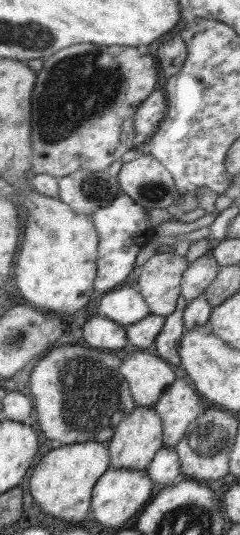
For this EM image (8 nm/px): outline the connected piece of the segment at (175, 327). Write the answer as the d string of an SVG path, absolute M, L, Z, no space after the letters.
M180 296L178 299L176 310L171 315L166 315L166 320L161 330L157 335L155 349L157 355L170 363L180 366L181 358L178 352L180 348L180 339L183 337L183 332L186 330L184 324L184 311L188 306L186 299Z

